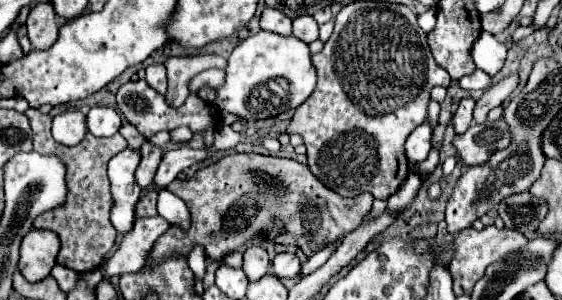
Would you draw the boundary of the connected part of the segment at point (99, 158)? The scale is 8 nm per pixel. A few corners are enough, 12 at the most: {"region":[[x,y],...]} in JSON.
{"region":[[121,136],[57,146],[69,196],[33,222],[57,264],[97,270],[115,244],[107,162]]}

